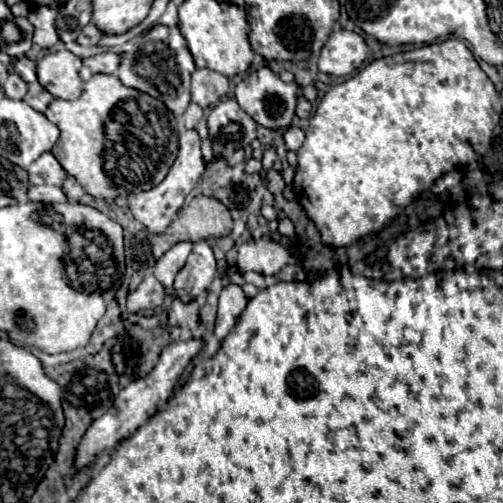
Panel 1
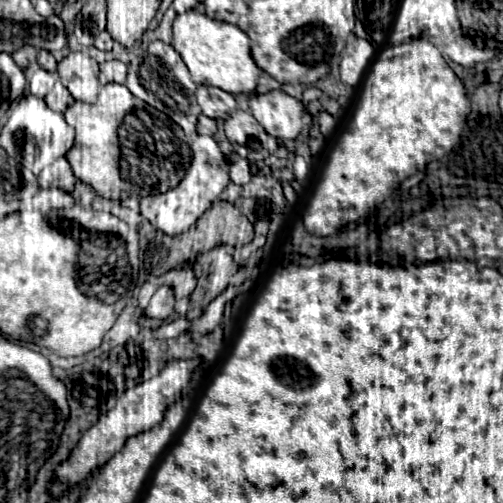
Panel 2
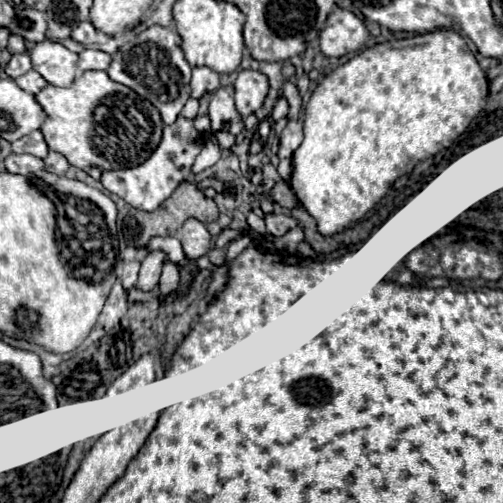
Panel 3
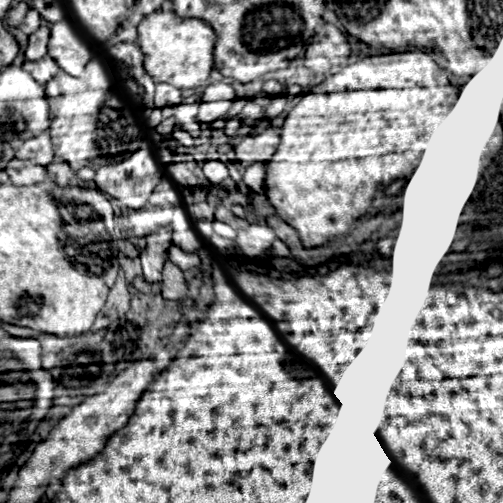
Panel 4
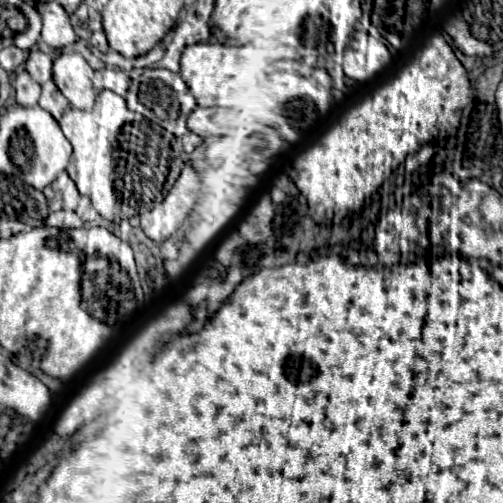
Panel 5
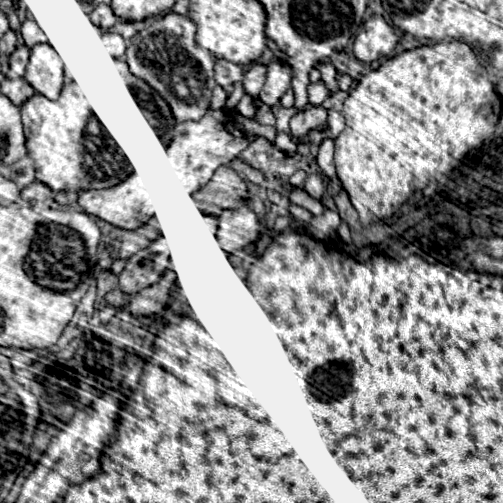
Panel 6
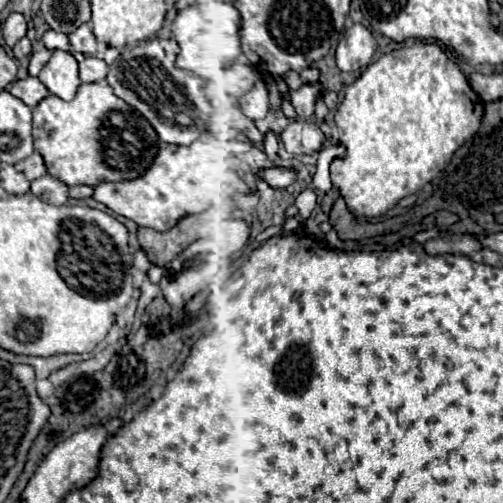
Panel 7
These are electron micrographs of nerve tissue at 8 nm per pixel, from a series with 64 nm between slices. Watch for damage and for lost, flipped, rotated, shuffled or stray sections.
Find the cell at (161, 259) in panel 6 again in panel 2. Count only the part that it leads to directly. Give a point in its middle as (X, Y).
(162, 303)

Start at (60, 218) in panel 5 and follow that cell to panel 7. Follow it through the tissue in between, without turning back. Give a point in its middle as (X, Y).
(13, 182)

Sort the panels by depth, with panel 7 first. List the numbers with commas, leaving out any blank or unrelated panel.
7, 6, 4, 3, 2, 1, 5

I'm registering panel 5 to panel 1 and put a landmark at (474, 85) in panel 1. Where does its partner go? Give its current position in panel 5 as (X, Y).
(446, 73)

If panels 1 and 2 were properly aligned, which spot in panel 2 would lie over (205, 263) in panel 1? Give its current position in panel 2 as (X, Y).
(219, 275)

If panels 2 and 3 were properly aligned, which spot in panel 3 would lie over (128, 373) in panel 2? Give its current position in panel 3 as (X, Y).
(115, 362)

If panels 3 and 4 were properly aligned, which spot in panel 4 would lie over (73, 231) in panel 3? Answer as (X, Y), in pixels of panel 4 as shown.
(75, 233)

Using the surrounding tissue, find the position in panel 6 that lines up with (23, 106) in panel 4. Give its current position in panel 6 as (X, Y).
(3, 127)

